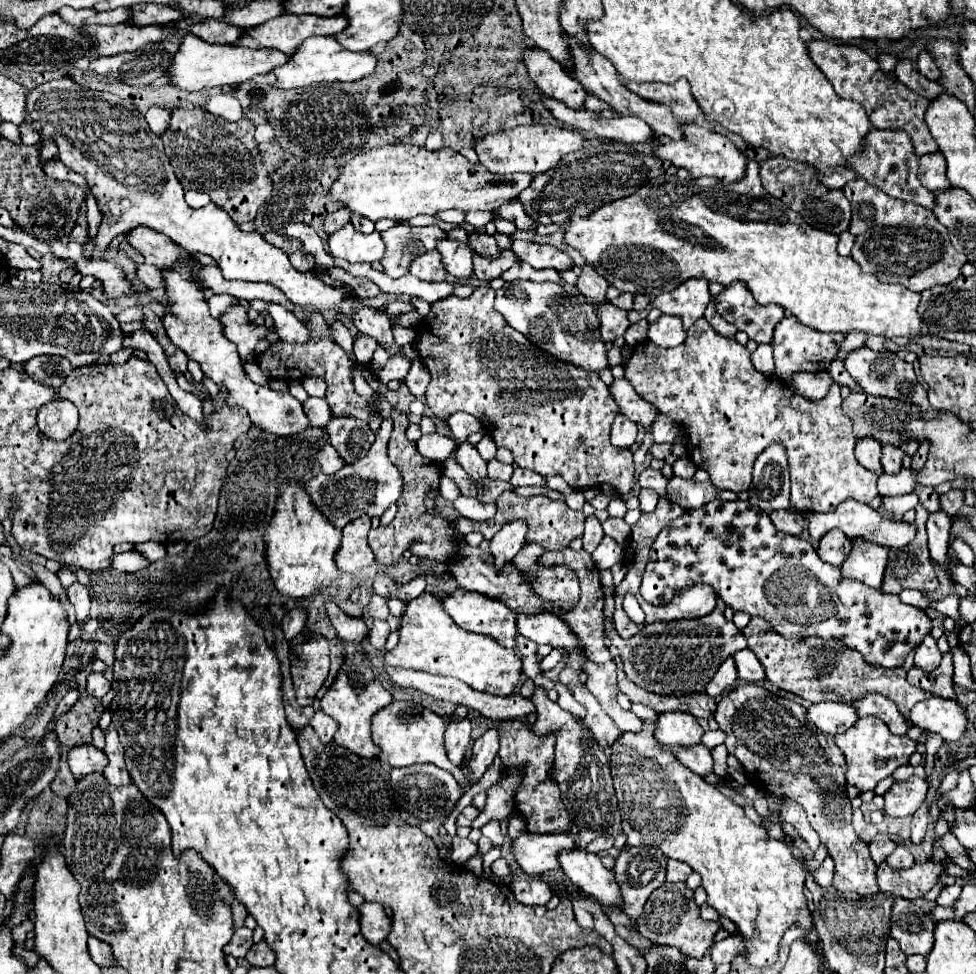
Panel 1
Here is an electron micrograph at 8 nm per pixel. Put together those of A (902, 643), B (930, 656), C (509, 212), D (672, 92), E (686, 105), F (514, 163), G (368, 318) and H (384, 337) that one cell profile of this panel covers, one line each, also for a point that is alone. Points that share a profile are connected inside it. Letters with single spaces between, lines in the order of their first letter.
A
B
C
D E
F
G H

